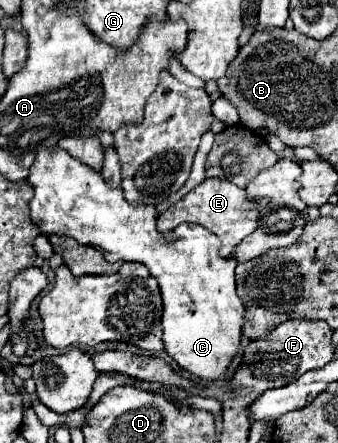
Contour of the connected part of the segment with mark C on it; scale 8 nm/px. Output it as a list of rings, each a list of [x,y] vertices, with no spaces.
[[[61,147],[53,149],[37,149],[35,163],[29,171],[27,181],[33,185],[35,195],[29,203],[33,221],[41,227],[45,235],[65,235],[73,237],[81,245],[91,245],[99,249],[107,261],[137,261],[149,267],[151,275],[159,281],[163,295],[163,343],[165,351],[173,357],[173,361],[185,369],[187,373],[203,379],[217,381],[227,375],[227,369],[233,357],[239,351],[241,343],[241,327],[245,323],[245,307],[235,291],[235,259],[225,259],[219,255],[221,239],[207,231],[201,225],[183,223],[175,229],[177,239],[167,243],[163,233],[157,231],[155,219],[157,213],[151,205],[131,205],[125,201],[121,189],[111,189],[103,181],[101,173],[89,169],[85,163],[73,159]]]

